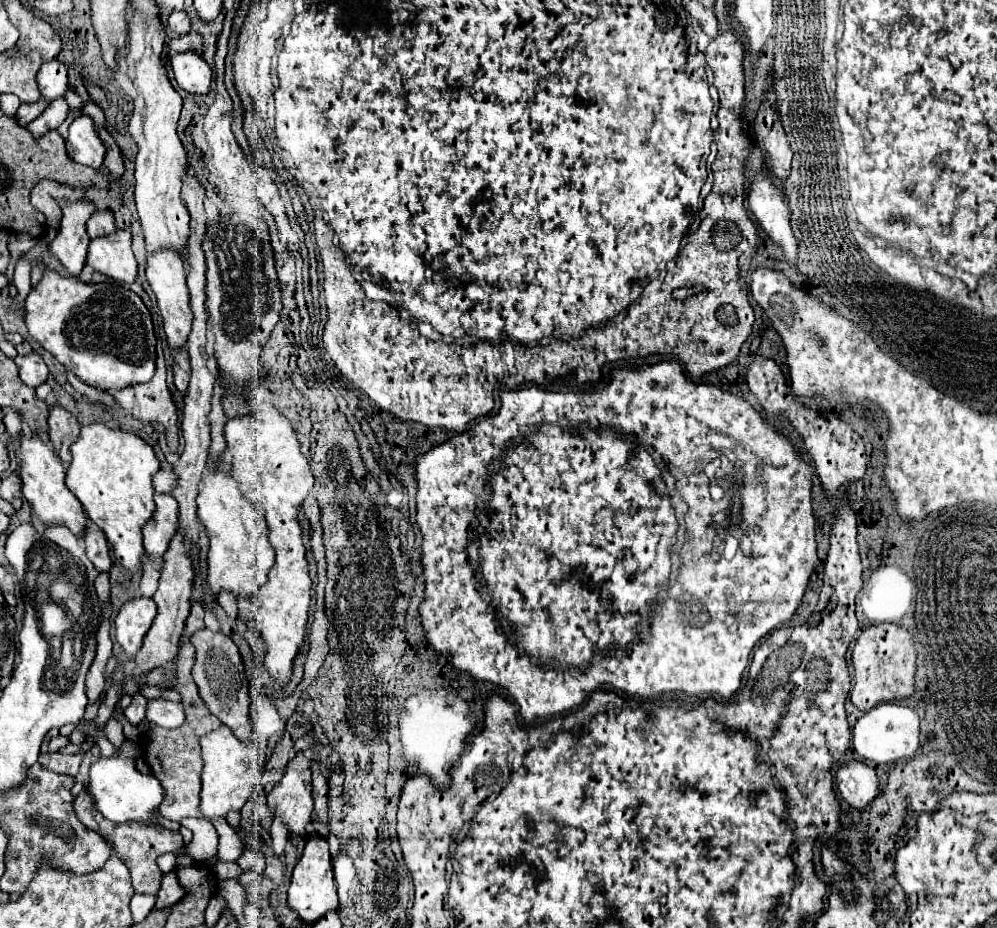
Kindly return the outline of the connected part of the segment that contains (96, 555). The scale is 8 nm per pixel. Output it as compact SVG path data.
M88 526L86 534L84 534L84 548L86 548L86 556L90 558L90 562L94 564L94 568L98 572L108 572L112 566L110 554L108 554L108 542L102 530L98 530L96 526Z

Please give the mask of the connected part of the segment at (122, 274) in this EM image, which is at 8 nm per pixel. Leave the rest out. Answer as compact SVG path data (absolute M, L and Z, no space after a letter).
M128 230L94 238L88 248L86 264L120 284L132 284L138 274L138 264L130 244L132 234Z

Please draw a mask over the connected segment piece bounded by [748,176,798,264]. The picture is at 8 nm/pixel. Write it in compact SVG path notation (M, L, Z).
M756 176L750 188L748 206L754 212L760 228L780 244L784 256L790 264L794 264L798 254L798 242L790 226L790 206L782 192L770 182L766 176Z

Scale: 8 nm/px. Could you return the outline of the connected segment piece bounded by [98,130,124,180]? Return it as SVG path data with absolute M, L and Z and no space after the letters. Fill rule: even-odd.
M98 130L98 134L100 134L100 138L102 138L102 144L104 144L106 150L108 150L108 156L104 158L104 166L106 166L106 170L110 172L110 176L112 176L114 180L120 180L122 174L124 174L124 162L122 162L120 148L118 148L118 144L114 142L114 138L112 138L106 130Z

